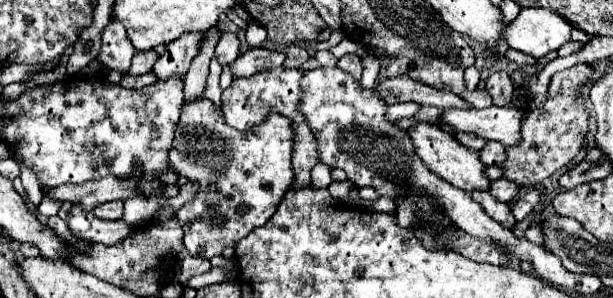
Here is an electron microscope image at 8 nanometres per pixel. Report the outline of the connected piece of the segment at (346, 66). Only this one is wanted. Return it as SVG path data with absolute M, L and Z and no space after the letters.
M355 54L343 56L343 58L339 58L337 66L341 70L347 70L347 74L355 74L355 78L361 78L361 70L363 68L361 68L361 58L359 56L355 56Z

